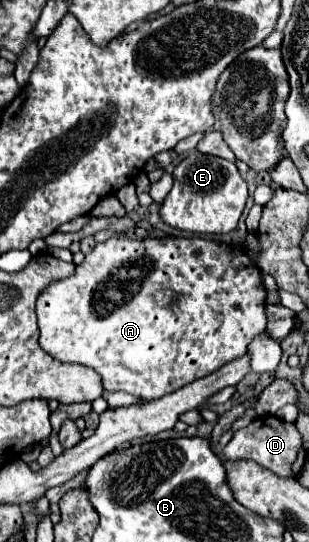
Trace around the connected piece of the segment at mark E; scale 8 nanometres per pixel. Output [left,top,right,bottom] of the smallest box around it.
[160,149,248,233]

